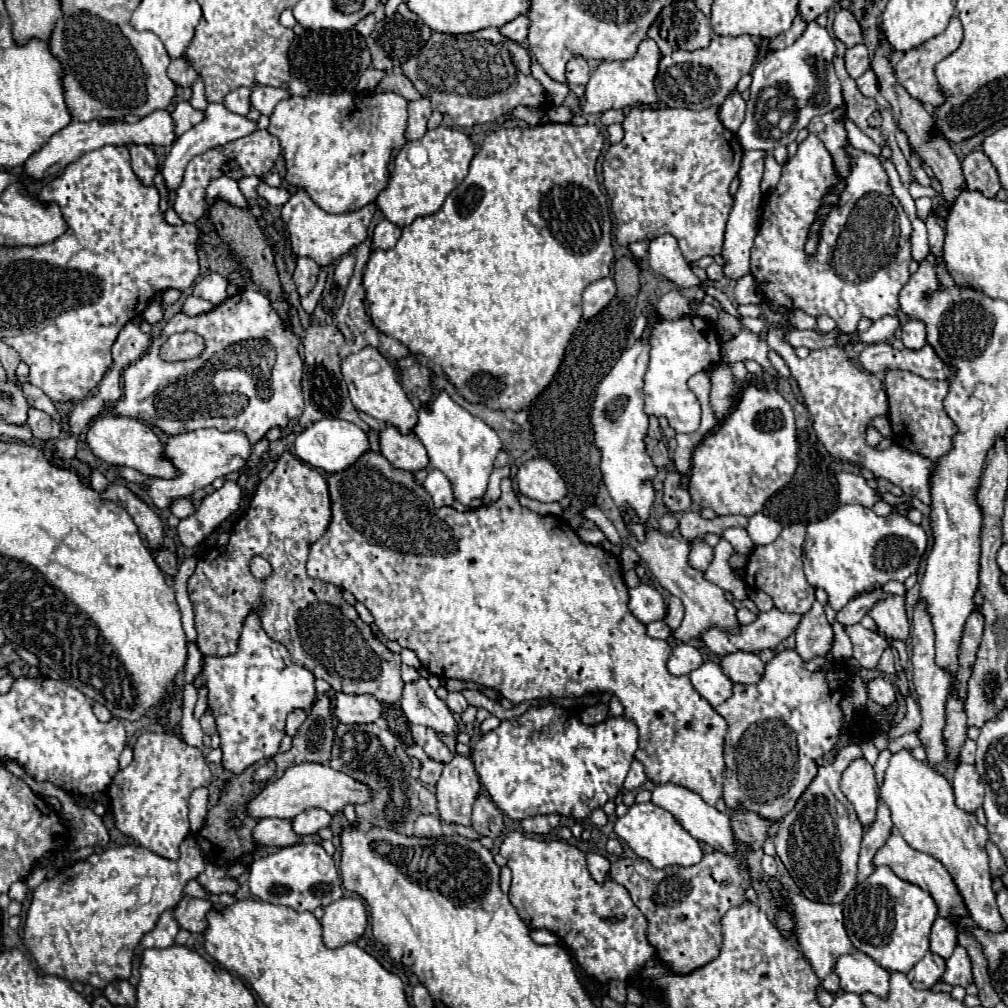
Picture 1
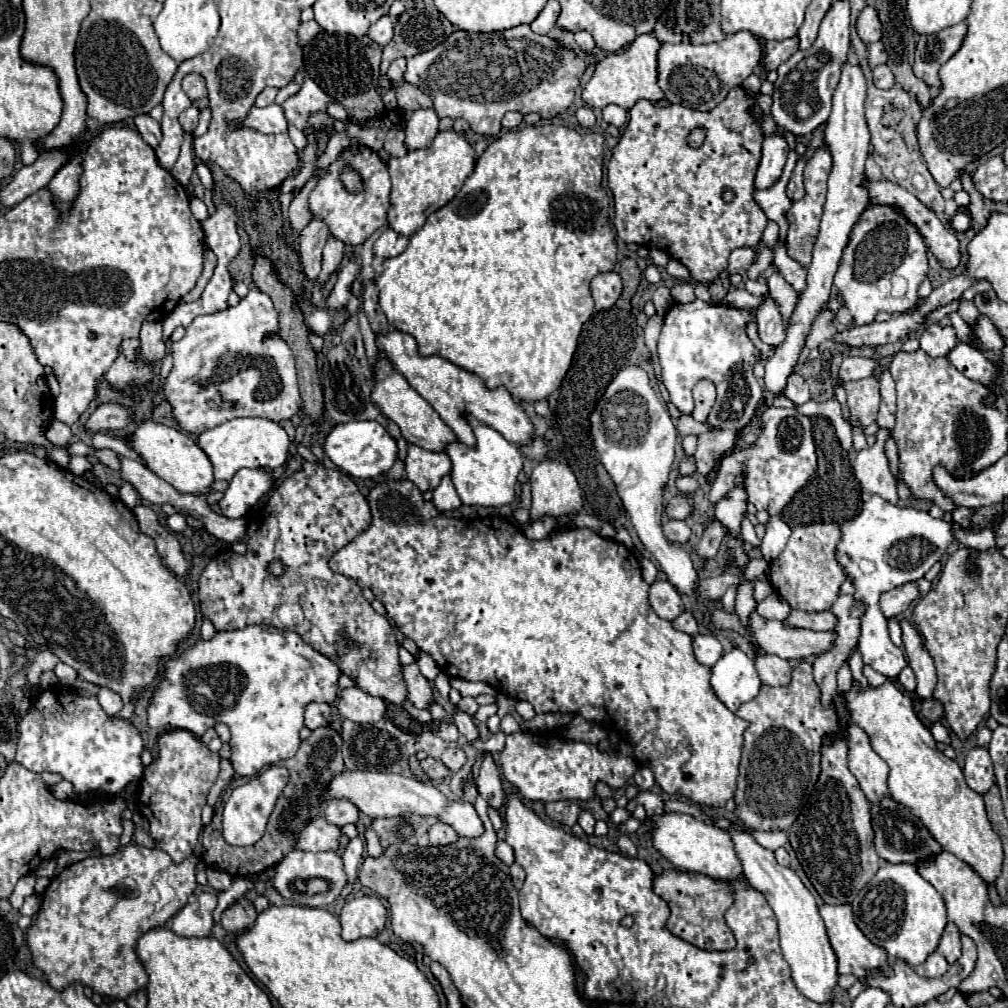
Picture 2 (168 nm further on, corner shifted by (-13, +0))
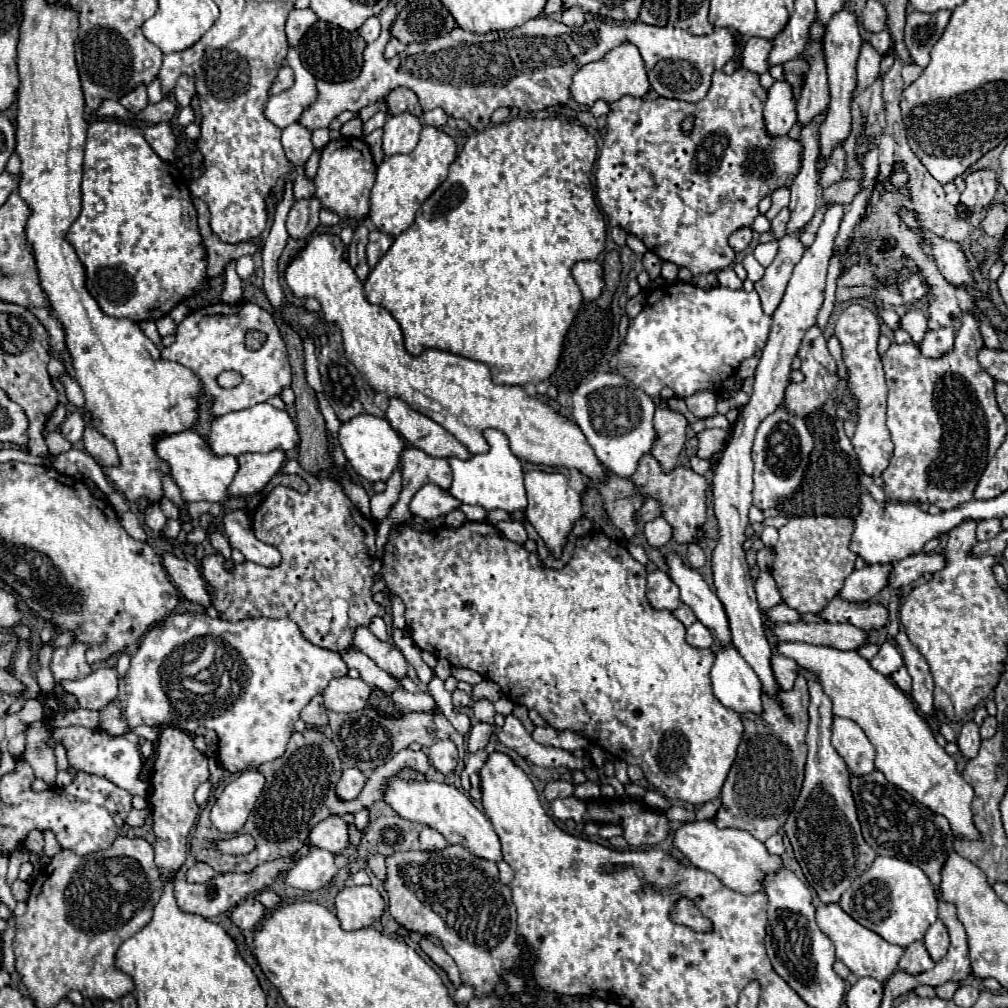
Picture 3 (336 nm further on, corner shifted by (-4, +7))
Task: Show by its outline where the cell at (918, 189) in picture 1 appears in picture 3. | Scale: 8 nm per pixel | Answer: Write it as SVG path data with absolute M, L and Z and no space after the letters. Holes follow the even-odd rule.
M978 169L964 175L966 189L960 195L960 203L966 207L986 207L994 201L998 193L998 179L994 169Z

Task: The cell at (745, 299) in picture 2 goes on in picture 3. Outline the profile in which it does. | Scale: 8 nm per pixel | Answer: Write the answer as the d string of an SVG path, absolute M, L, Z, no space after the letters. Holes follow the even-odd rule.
M724 269L724 271L718 271L716 273L718 281L722 287L728 287L728 289L742 289L742 281L736 277L736 273L732 269Z

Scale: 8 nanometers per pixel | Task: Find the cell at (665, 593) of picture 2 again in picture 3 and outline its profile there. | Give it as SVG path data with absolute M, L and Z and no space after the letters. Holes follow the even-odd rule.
M654 571L648 575L648 603L654 609L674 611L680 605L680 589L664 571Z

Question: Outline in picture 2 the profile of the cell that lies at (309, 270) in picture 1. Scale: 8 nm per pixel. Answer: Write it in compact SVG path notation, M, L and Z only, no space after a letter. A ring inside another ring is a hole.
M313 218L299 234L299 258L303 272L309 280L315 280L321 272L321 250L327 242L329 226L321 218Z

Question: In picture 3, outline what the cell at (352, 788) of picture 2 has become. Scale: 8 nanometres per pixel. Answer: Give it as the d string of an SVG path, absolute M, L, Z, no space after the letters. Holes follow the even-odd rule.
M390 777L382 789L382 801L390 805L400 817L418 821L422 825L430 825L436 831L440 831L450 845L462 843L472 851L476 857L488 859L488 861L500 861L500 839L490 823L490 819L474 807L470 797L466 793L460 793L456 787L450 787L446 783L436 781L406 781L402 777Z

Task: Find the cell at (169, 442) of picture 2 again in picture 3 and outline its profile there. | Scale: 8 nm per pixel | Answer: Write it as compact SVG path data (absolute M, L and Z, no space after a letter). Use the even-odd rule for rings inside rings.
M192 429L174 433L174 435L162 435L162 437L156 439L154 447L156 447L158 457L164 463L168 463L170 477L178 485L178 489L182 493L182 499L186 503L192 503L192 501L216 501L216 503L222 503L222 501L228 499L226 489L228 489L230 481L234 479L234 475L238 471L236 457L232 457L232 455L226 455L226 457L212 455L212 451L204 443L204 439L198 433L194 433Z

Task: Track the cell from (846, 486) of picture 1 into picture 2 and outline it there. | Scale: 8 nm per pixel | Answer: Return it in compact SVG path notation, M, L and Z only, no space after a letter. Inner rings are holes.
M879 428L875 434L875 444L857 452L853 468L855 476L861 482L863 492L877 494L891 504L897 504L897 480L889 468L889 460L885 456L885 442L891 436L887 428Z

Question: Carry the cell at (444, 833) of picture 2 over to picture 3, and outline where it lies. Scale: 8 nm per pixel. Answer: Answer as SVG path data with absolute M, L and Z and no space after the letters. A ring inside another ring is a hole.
M424 827L420 833L420 849L422 851L434 851L434 849L444 849L448 843L444 839L444 835L440 835L436 829L432 827Z

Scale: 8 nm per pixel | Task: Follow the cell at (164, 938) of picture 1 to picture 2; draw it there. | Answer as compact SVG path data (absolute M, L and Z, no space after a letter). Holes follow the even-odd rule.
M201 892L187 902L171 920L171 930L179 936L209 936L213 928L213 910L217 906L217 894Z

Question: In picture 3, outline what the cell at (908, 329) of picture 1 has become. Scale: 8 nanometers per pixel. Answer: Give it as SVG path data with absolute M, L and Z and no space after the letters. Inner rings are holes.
M938 327L938 329L928 329L924 339L920 341L920 353L924 357L940 357L948 347L954 343L954 329L952 327Z

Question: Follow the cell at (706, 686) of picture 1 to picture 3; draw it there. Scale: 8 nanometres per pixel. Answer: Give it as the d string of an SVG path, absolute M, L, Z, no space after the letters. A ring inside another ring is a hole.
M732 643L716 651L710 679L712 691L722 705L734 709L736 713L762 711L760 679Z

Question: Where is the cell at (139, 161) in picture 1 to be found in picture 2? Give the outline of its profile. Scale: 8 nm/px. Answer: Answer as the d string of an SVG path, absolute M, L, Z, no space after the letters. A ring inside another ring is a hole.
M139 114L137 118L133 118L133 122L135 122L139 134L143 136L143 140L149 146L157 148L157 144L161 142L161 126L159 126L159 122L153 120L149 114Z

